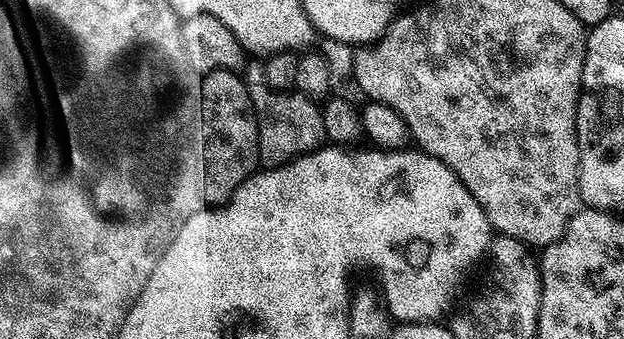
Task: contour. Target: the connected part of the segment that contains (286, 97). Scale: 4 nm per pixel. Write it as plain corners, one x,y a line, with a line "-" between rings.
247,66
244,71
247,82
246,88
254,106
254,116
258,119
258,157
263,168
281,167
284,163
291,163
300,155
309,151
316,151
323,146
326,139
322,107
310,96
302,94
297,89
278,91
270,87
262,79
262,67

